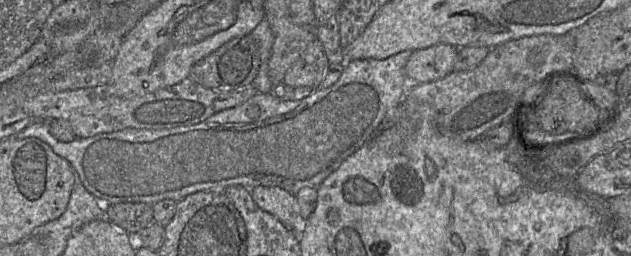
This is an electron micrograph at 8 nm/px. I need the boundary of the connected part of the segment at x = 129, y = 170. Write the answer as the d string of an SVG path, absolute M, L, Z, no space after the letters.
M264 18L250 34L256 41L259 49L259 71L252 83L258 93L253 95L241 105L219 111L211 115L203 122L190 126L180 126L172 129L162 130L126 128L121 131L101 133L88 138L75 138L70 142L62 142L57 140L50 133L44 120L33 120L32 123L18 133L16 137L34 137L48 144L57 155L66 159L71 164L78 174L82 185L90 194L95 196L96 199L100 199L108 203L135 202L145 203L152 206L156 202L164 199L170 199L174 202L178 202L186 196L196 192L222 193L226 187L235 185L242 186L248 190L257 186L280 187L293 195L296 195L297 192L304 187L318 188L331 173L339 168L344 160L355 153L369 140L372 140L376 135L378 126L381 124L381 122L386 117L392 115L396 109L398 109L406 93L407 77L405 75L405 66L413 51L405 50L382 60L359 59L345 62L342 75L332 86L327 88L317 88L302 100L284 101L269 93L272 82L268 76L268 63L271 56L274 36L268 21Z

